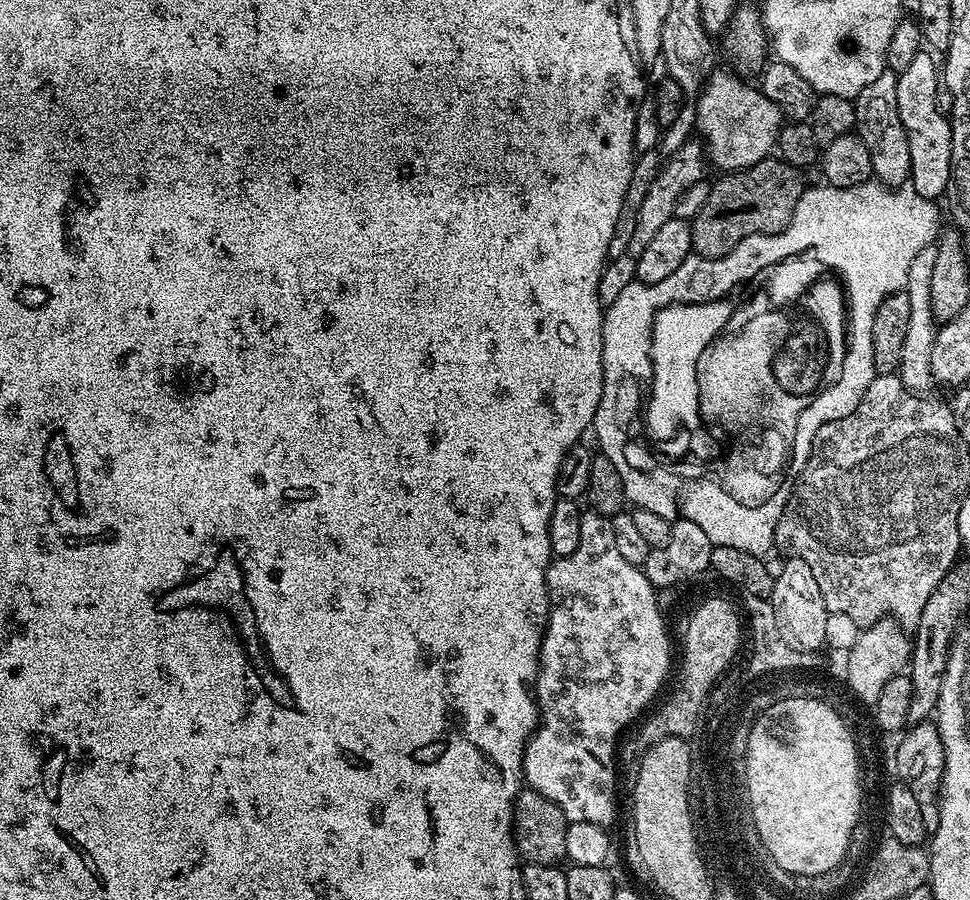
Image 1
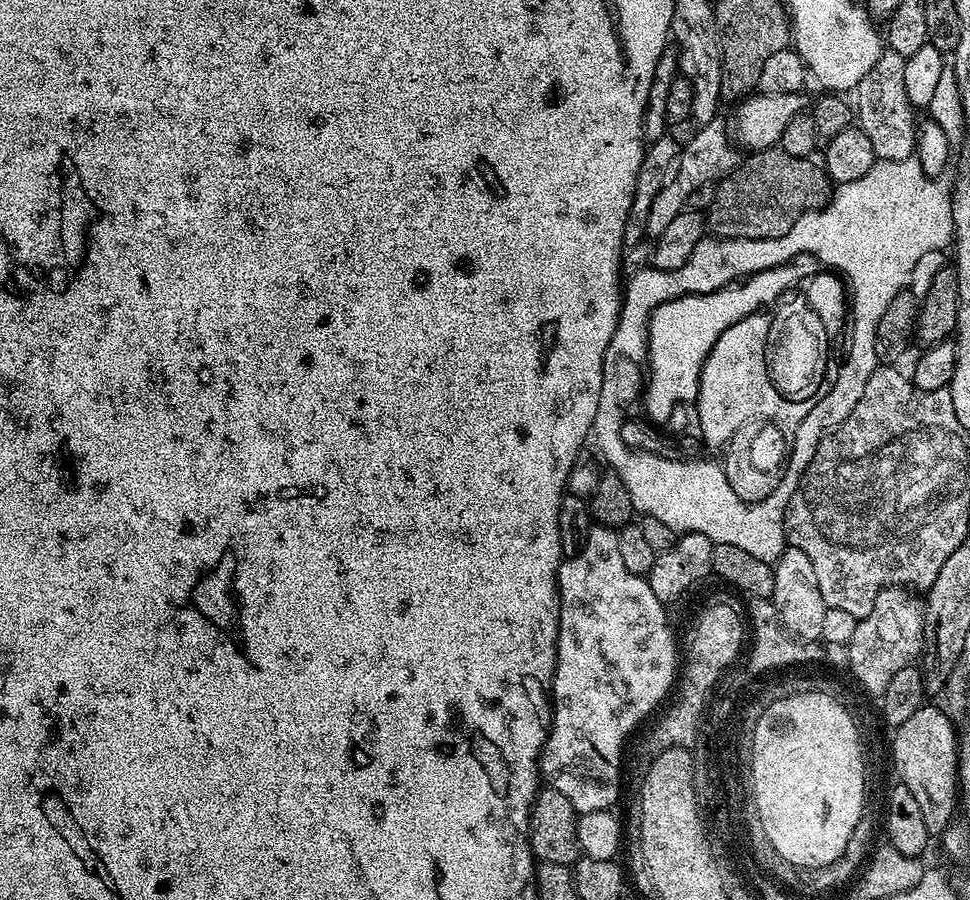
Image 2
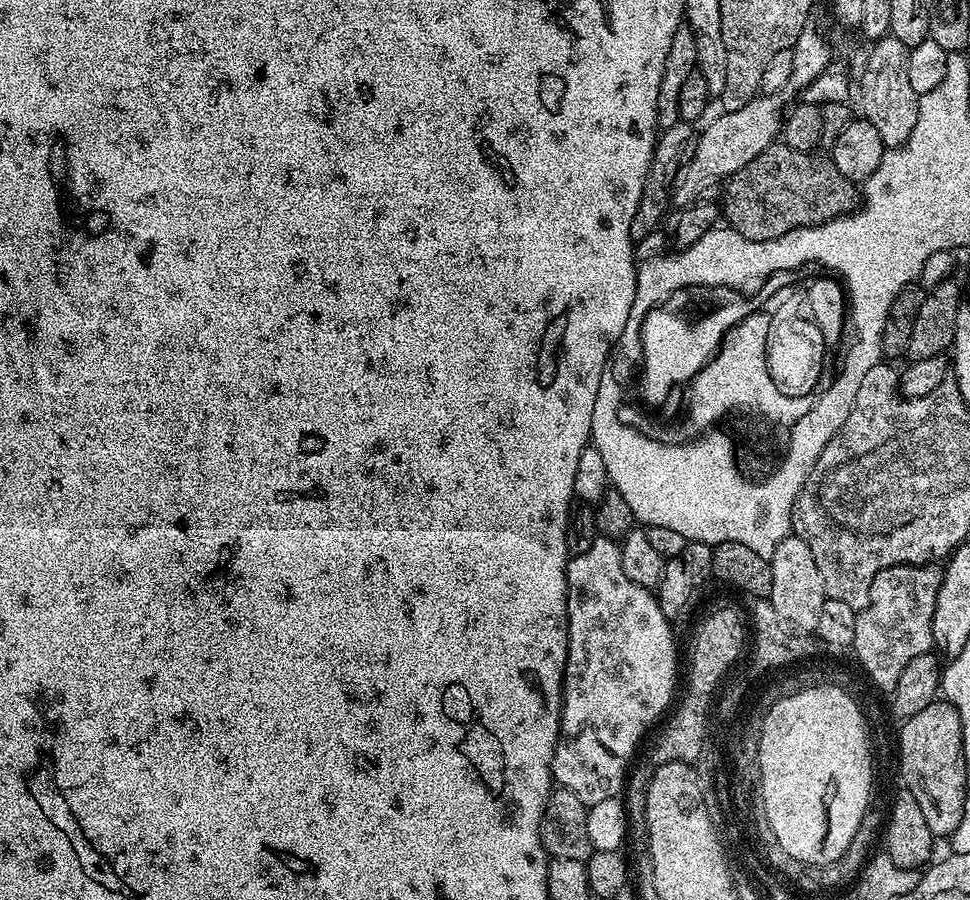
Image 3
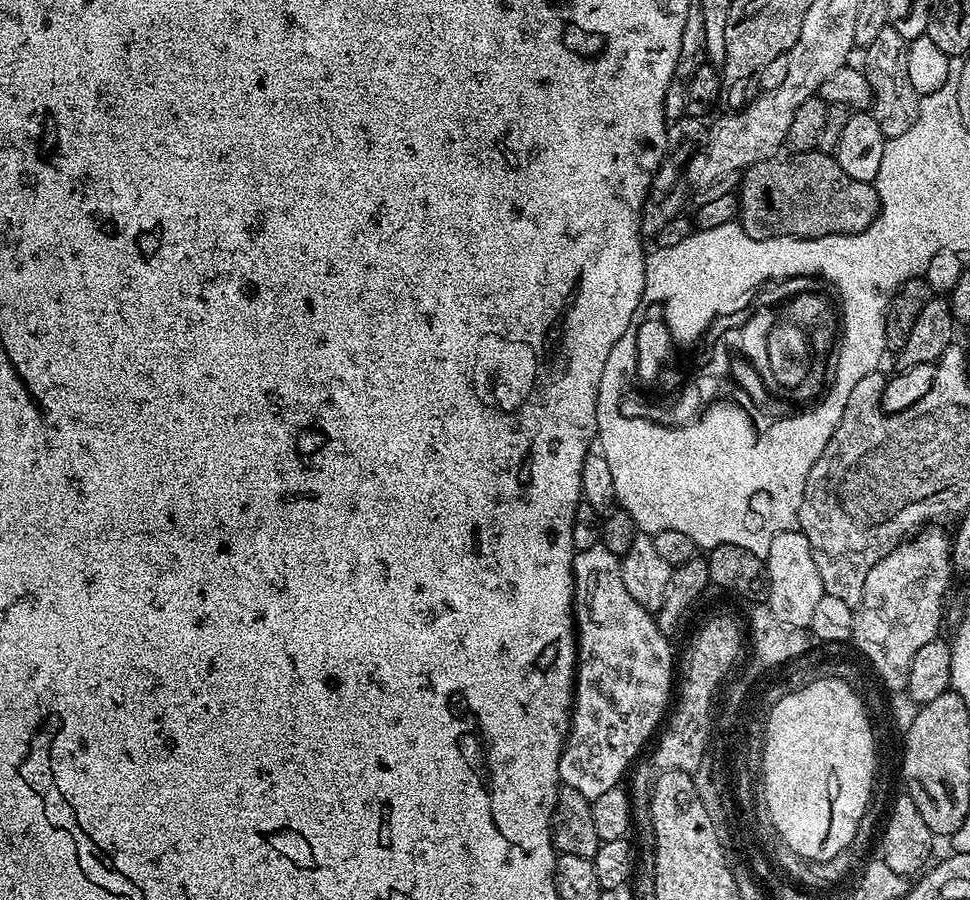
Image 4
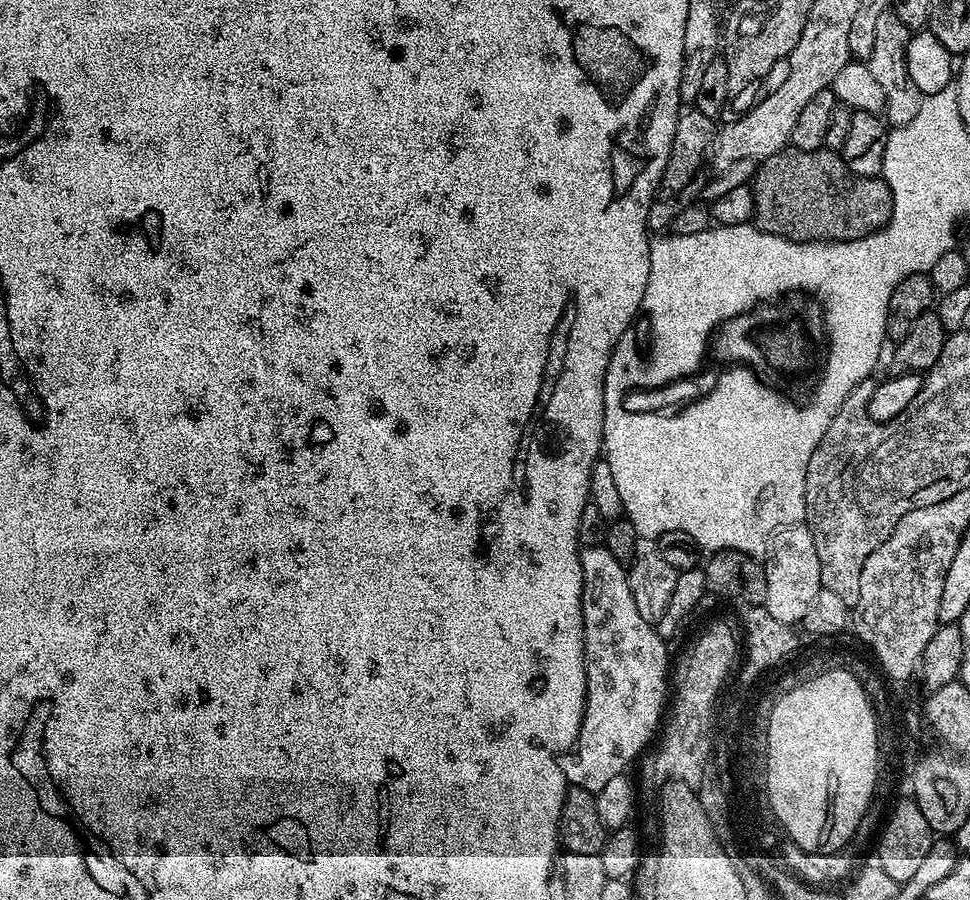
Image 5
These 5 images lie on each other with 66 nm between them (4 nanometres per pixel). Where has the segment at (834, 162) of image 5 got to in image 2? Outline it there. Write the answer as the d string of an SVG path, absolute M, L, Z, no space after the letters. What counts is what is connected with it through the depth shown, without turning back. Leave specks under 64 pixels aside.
M779 146L753 151L745 160L743 157L711 193L706 205L707 231L713 237L733 240L769 240L786 234L804 212L823 208L834 191L828 173L814 161L786 154Z

